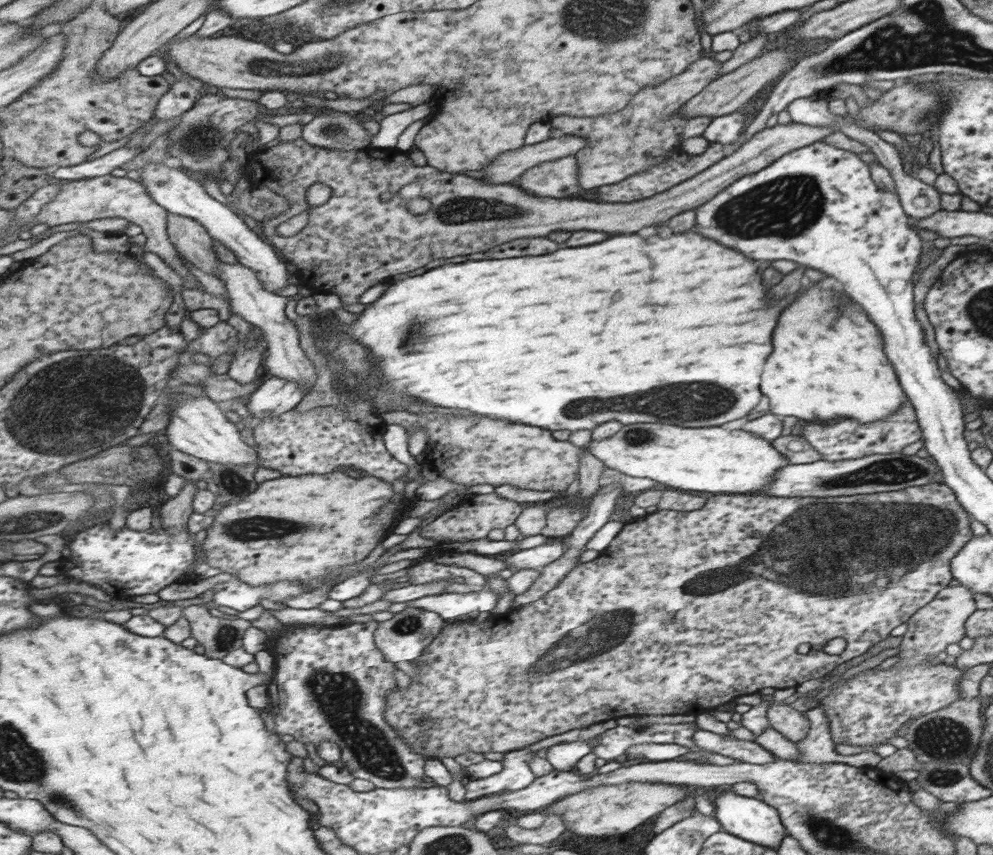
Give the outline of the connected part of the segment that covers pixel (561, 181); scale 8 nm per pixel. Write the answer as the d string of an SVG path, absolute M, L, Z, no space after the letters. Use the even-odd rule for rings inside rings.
M566 156L558 160L550 160L530 168L512 183L532 196L546 198L566 198L572 194L580 194L576 182L576 156Z

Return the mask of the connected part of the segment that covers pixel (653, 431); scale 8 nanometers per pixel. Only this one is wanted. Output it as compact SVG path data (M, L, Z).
M639 423L622 426L612 438L592 439L589 442L590 453L600 460L605 467L618 470L622 474L634 478L651 478L663 488L696 490L696 492L712 492L712 494L750 494L762 490L772 474L788 466L788 462L778 454L772 441L760 437L749 430L726 430L722 426L683 428L660 423Z

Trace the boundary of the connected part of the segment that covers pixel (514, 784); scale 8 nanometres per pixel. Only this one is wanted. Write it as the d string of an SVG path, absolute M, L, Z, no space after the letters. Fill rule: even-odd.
M530 748L504 753L503 769L488 778L473 779L465 785L465 800L471 801L499 792L514 792L526 788L534 779L529 762L536 756Z

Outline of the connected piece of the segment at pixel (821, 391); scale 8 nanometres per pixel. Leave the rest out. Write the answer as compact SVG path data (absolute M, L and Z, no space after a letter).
M820 282L798 298L782 316L782 328L774 336L774 356L762 372L767 410L808 422L854 418L862 424L888 420L901 410L908 398L884 354L882 336L866 314L846 294L822 288Z

